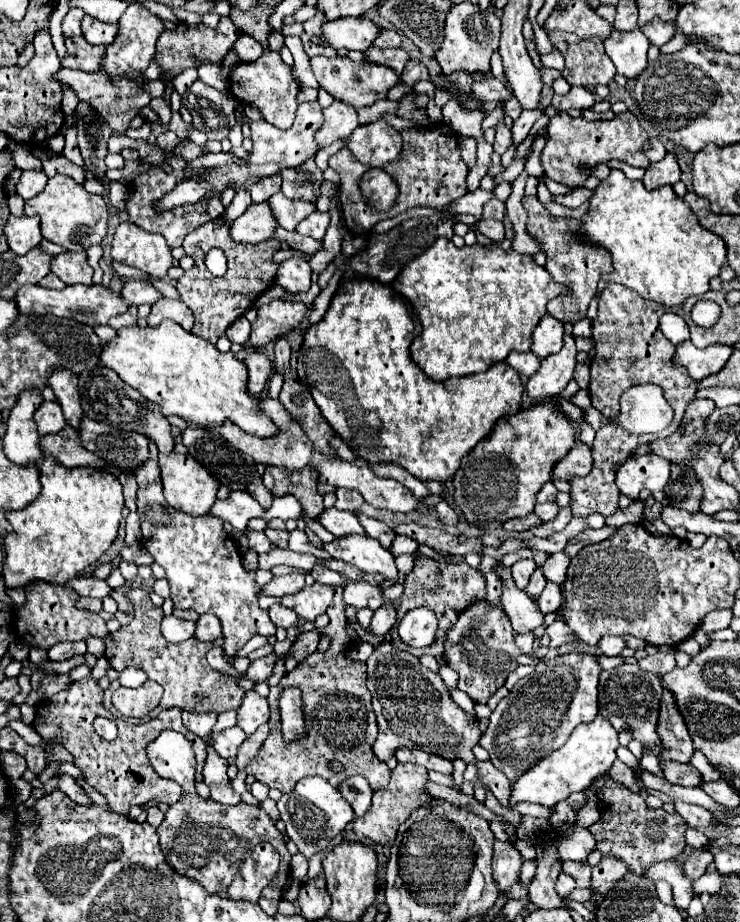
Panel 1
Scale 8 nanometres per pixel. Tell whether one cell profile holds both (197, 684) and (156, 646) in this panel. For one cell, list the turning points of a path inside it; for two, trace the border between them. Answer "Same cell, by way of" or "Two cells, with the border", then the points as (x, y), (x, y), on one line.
Same cell, by way of (194, 684)

